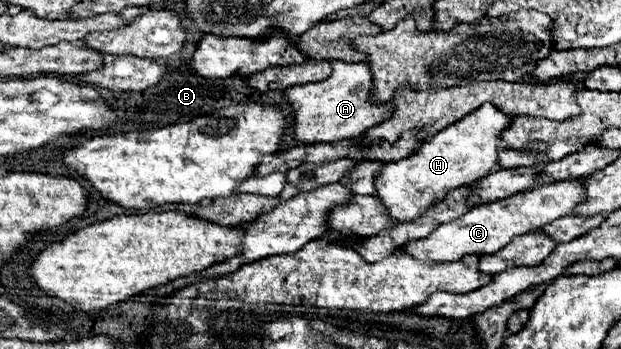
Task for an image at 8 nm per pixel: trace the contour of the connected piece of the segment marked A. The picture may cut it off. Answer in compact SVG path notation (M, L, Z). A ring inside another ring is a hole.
M334 62L332 74L314 84L292 86L282 92L286 102L294 108L294 138L300 144L316 144L316 142L340 142L340 140L354 140L372 128L390 118L388 104L370 104L368 96L372 90L372 76L370 66L366 62L344 64Z

